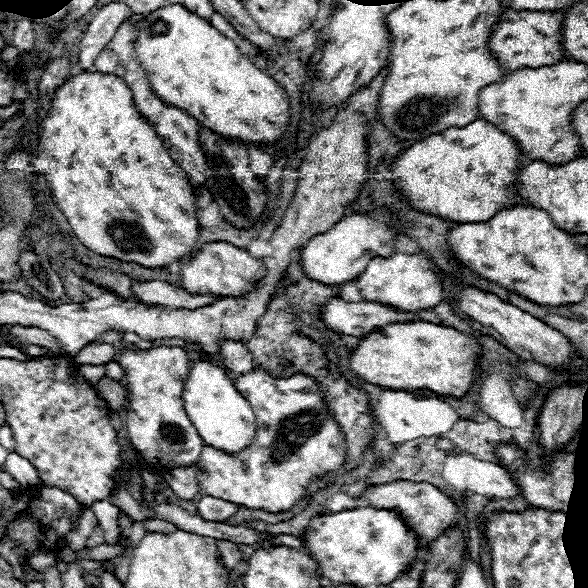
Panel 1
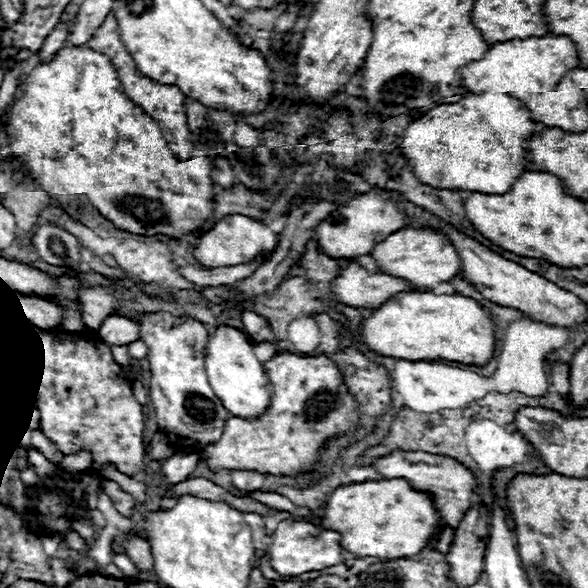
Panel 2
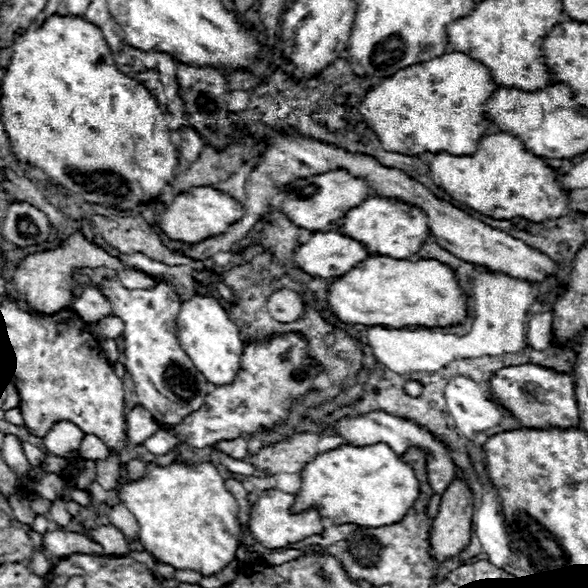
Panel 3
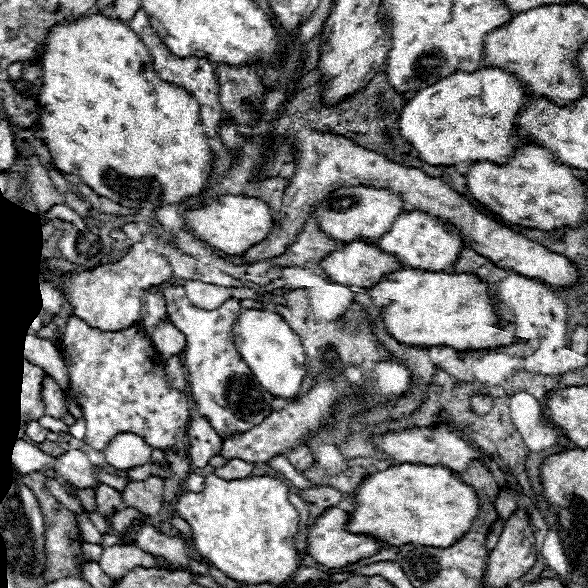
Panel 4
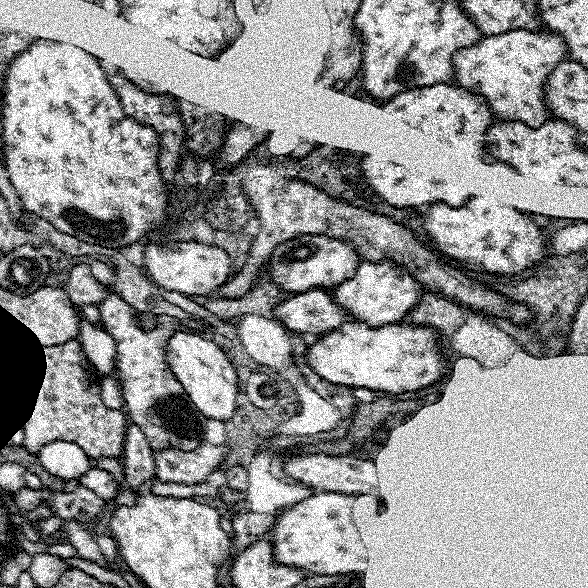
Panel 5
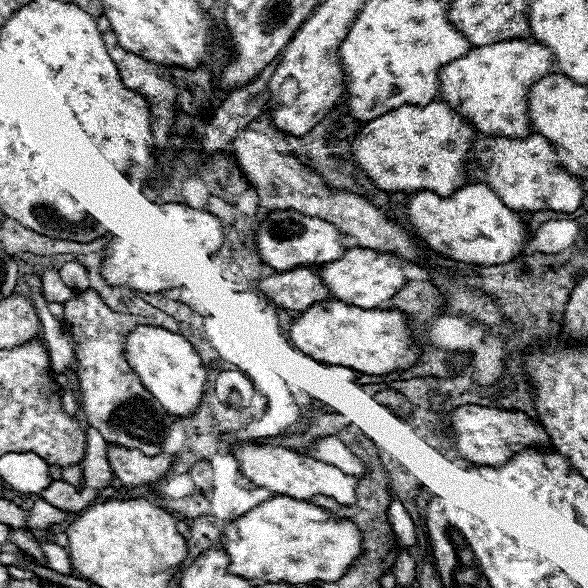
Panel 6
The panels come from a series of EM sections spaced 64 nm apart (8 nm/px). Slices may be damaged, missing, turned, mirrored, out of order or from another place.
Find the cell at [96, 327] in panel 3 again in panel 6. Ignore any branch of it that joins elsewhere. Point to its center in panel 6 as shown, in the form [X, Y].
[56, 338]

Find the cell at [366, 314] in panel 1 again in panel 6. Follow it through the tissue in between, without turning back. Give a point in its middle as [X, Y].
[299, 289]

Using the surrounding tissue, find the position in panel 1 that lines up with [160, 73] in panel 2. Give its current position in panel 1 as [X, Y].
[169, 93]

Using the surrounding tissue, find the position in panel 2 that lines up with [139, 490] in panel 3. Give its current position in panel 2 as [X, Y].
[153, 514]

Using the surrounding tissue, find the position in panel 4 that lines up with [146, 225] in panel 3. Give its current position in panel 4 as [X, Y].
[188, 233]

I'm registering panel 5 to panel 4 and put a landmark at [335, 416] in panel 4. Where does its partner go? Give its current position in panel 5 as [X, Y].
[269, 448]

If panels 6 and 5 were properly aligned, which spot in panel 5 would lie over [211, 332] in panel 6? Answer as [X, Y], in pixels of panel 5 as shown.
[237, 336]

